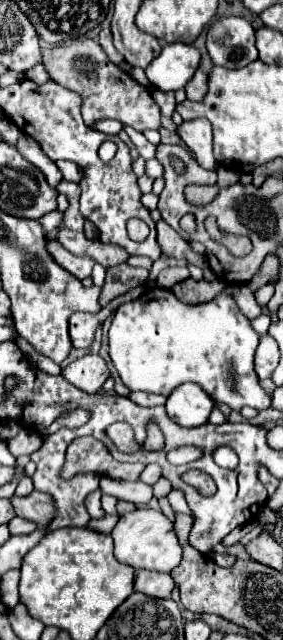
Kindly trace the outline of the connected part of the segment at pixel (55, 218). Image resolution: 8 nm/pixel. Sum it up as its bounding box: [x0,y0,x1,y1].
[38,210,63,240]

